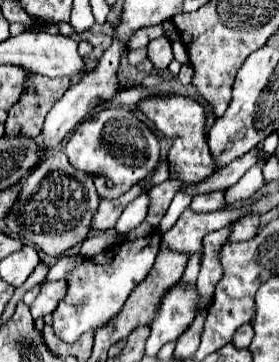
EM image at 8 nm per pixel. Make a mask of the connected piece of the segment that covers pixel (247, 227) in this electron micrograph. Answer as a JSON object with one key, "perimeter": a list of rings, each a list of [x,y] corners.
{"perimeter":[[[248,216],[244,220],[240,220],[238,224],[232,226],[232,234],[230,234],[230,242],[244,242],[250,240],[260,224],[260,216]]]}

